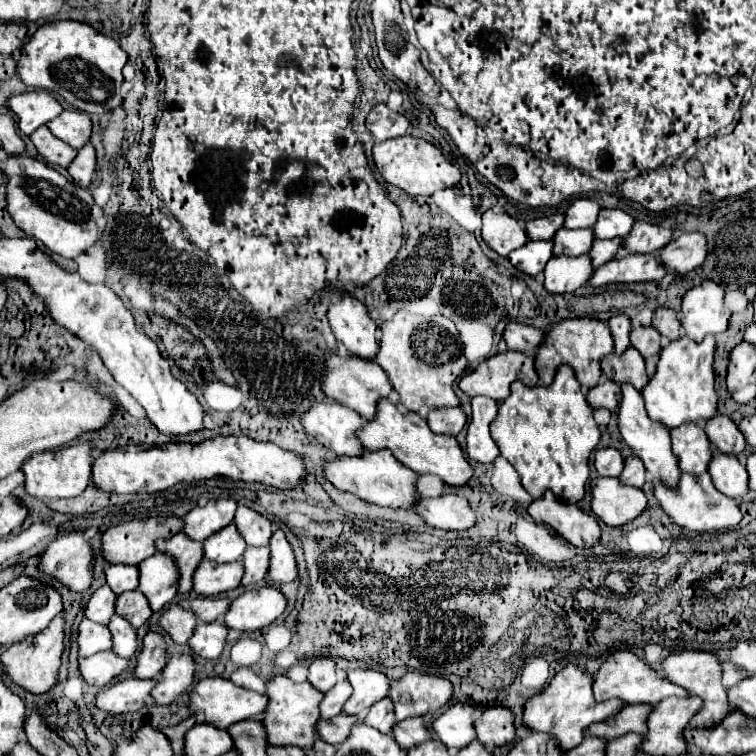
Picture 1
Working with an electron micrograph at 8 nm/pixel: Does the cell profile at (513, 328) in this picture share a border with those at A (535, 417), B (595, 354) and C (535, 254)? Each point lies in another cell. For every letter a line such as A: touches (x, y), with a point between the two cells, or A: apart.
A: apart
B: touches (541, 344)
C: apart

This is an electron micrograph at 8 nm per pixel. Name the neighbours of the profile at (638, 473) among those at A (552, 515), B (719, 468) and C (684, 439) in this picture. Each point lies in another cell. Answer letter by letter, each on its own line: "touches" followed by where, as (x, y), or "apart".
A: apart
B: apart
C: apart

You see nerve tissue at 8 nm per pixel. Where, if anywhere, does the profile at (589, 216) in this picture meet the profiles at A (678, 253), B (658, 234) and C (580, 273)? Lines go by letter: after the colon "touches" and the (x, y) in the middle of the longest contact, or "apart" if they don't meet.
A: apart
B: apart
C: apart

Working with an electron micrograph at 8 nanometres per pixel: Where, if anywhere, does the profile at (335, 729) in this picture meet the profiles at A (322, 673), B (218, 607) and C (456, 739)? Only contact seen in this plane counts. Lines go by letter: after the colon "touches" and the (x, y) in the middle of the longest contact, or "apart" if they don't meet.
A: apart
B: apart
C: apart

